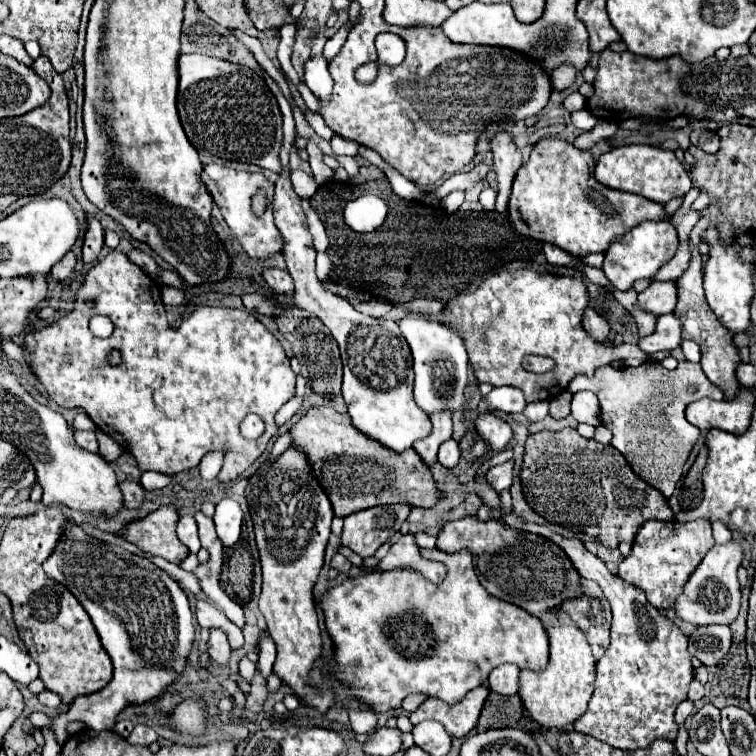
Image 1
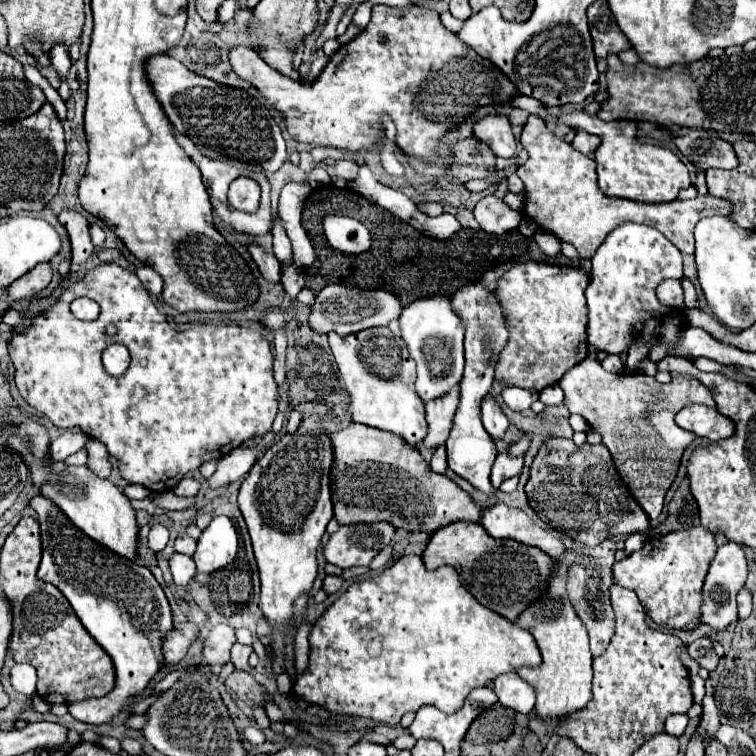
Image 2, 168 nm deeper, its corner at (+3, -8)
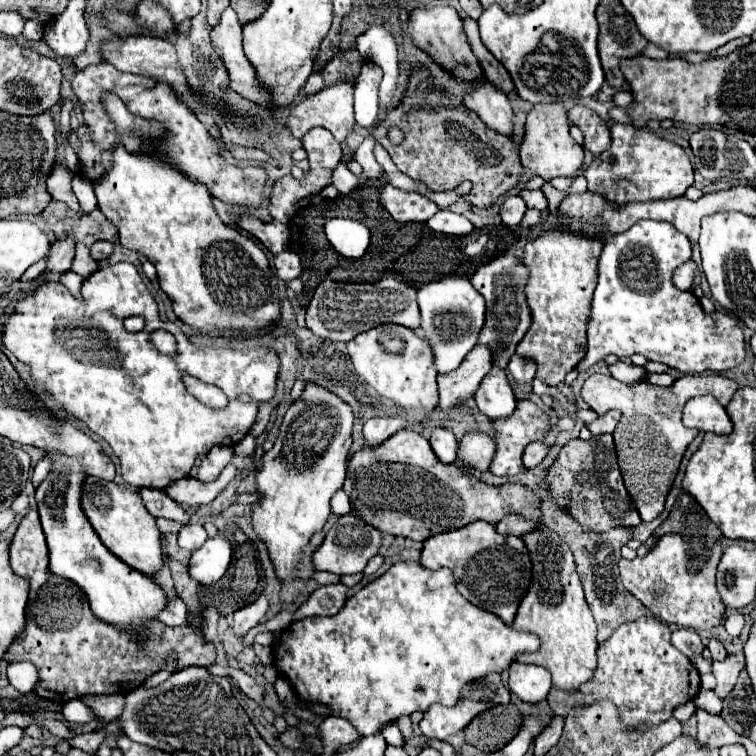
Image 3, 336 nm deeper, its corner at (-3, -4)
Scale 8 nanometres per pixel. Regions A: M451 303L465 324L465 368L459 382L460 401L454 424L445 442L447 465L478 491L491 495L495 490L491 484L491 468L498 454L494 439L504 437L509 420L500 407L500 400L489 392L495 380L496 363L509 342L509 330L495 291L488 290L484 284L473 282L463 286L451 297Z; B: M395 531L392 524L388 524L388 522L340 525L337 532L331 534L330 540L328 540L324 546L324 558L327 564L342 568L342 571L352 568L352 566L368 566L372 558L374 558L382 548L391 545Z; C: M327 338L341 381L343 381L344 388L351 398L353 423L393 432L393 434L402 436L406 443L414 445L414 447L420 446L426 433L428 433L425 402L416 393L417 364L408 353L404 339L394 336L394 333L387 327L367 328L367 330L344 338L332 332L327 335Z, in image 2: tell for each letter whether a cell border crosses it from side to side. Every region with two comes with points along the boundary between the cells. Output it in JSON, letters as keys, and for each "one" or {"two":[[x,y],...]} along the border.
{"A":{"two":[[488,395],[481,401],[480,418],[483,428],[493,439]]},"B":"one","C":"one"}

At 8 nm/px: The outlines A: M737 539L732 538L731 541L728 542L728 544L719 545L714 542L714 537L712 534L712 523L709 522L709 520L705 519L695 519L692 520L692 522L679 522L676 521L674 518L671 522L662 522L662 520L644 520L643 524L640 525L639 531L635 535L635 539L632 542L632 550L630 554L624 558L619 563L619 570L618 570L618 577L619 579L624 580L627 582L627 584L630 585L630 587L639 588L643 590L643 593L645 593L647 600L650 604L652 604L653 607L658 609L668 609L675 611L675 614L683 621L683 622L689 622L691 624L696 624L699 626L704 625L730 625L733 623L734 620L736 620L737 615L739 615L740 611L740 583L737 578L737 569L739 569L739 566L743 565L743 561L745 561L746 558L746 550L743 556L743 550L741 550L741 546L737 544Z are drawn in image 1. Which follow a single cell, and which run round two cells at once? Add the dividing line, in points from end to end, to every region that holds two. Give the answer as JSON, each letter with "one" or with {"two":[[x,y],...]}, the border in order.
{"A":{"two":[[716,543],[704,554],[688,575],[671,605],[672,608]]}}

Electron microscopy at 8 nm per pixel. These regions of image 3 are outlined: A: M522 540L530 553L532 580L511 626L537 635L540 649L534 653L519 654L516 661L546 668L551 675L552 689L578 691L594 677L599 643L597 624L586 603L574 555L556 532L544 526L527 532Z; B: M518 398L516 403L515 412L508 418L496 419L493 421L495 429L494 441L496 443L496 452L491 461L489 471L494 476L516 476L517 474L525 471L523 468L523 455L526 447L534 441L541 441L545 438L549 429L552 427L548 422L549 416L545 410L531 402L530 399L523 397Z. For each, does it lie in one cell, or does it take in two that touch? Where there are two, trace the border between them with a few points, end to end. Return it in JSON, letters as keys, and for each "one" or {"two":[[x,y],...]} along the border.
{"A":"one","B":"one"}

